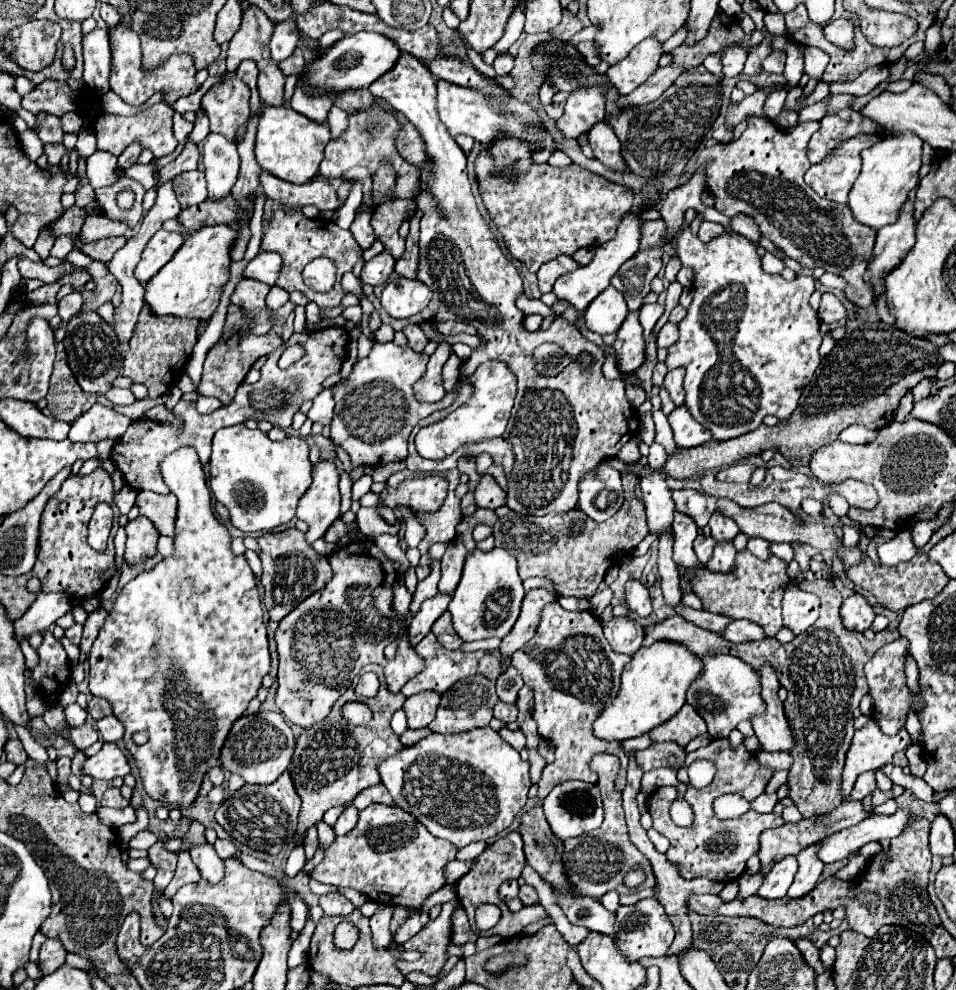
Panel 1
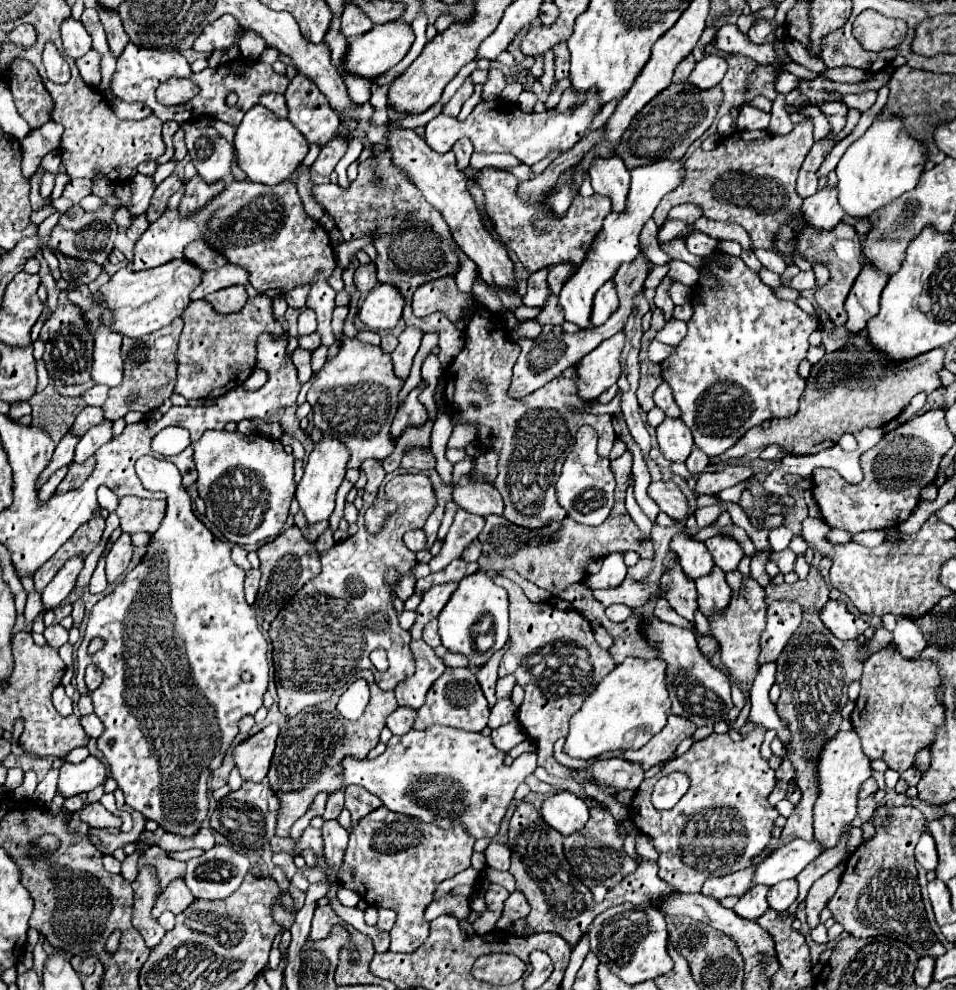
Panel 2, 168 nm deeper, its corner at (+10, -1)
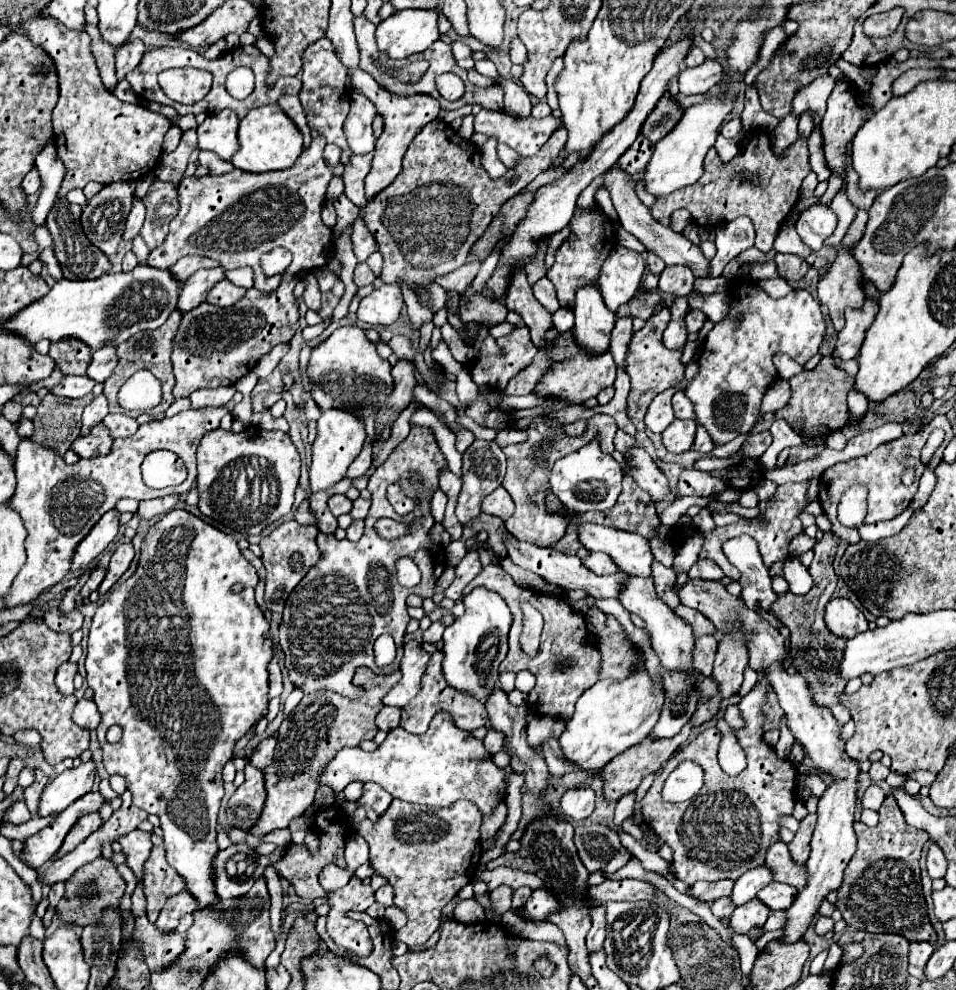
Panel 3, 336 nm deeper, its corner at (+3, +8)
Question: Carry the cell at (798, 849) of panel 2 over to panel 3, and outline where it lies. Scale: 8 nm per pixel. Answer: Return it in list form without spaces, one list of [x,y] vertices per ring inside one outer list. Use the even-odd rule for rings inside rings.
[[[767,865],[757,867],[755,871],[747,871],[745,875],[741,875],[741,877],[735,881],[733,891],[731,891],[731,895],[729,895],[731,903],[733,903],[735,907],[739,907],[739,905],[743,905],[743,903],[749,903],[769,881],[773,881],[773,879],[771,879],[771,871],[769,871]]]

